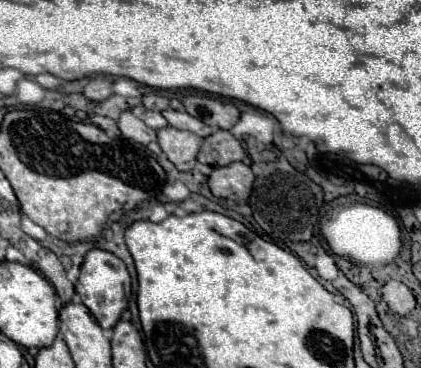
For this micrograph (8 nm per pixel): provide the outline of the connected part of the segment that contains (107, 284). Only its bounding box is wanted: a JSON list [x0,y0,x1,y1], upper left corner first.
[75,249,131,329]

